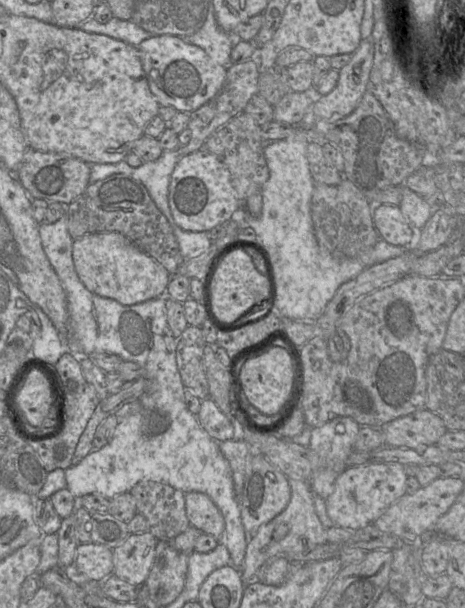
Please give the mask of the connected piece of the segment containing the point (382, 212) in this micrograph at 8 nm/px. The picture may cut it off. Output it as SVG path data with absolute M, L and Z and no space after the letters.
M374 204L373 222L380 238L391 245L405 246L412 239L412 225L398 205Z

